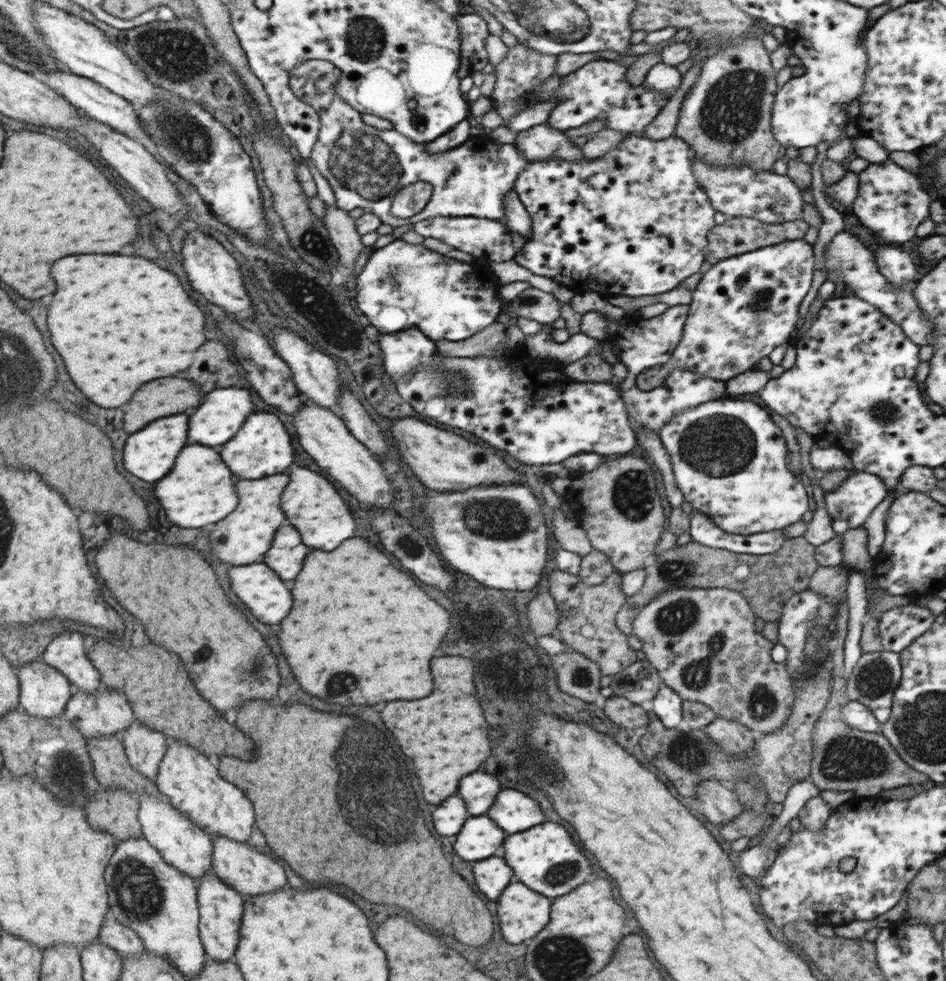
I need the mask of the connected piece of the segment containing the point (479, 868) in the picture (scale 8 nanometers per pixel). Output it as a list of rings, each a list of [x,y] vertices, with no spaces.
[[[491,856],[474,866],[478,890],[490,900],[498,900],[502,890],[514,881],[514,871],[504,856]]]

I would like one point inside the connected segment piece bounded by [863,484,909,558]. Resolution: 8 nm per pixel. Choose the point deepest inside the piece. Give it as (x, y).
(875, 525)

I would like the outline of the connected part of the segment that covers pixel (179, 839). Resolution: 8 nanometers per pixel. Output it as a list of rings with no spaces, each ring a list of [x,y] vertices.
[[[160,790],[160,793],[144,793],[138,796],[141,801],[140,820],[146,838],[158,847],[168,863],[200,881],[204,875],[214,871],[215,839],[202,825],[190,819],[184,811],[174,807],[172,799]]]

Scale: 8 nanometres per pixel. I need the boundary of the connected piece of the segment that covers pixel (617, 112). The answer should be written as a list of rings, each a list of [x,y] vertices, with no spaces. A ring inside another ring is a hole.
[[[593,59],[576,71],[561,77],[560,87],[552,100],[559,104],[551,110],[547,124],[560,131],[578,128],[594,119],[605,119],[610,130],[625,134],[640,134],[654,121],[670,98],[656,94],[642,84],[631,85],[627,81],[628,68],[620,62],[607,59]]]

